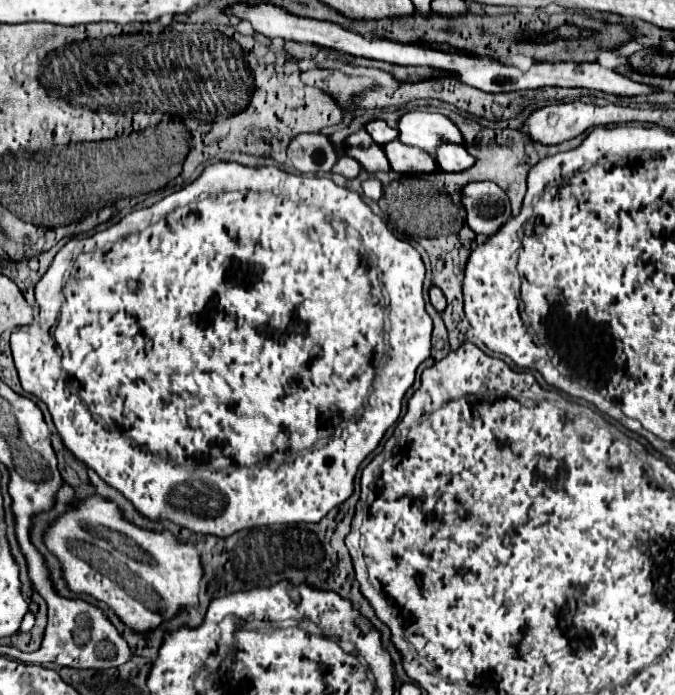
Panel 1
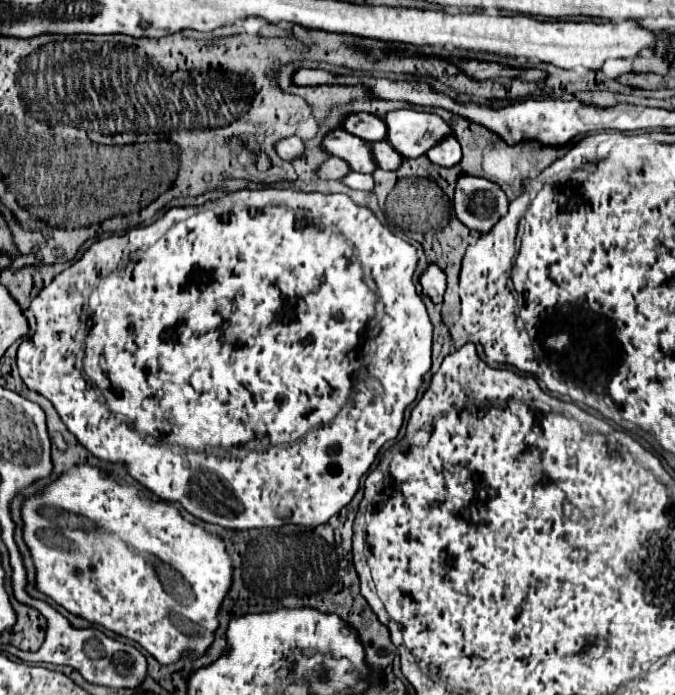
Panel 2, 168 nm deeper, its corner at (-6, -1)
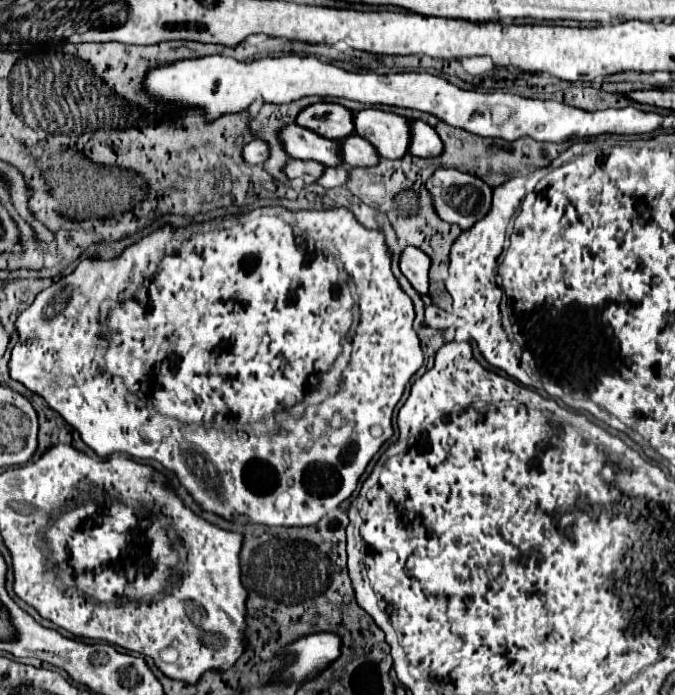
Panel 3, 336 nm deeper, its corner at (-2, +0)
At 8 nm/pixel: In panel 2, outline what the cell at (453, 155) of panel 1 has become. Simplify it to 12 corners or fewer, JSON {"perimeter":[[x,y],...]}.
{"perimeter":[[454,135],[444,137],[428,153],[428,159],[442,167],[460,161],[460,143]]}

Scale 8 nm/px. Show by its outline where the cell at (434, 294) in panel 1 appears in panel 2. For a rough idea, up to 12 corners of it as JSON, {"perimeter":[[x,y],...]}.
{"perimeter":[[428,263],[420,275],[426,297],[436,305],[446,291],[446,275]]}

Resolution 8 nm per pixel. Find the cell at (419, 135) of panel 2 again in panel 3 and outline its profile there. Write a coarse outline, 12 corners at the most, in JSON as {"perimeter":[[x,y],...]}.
{"perimeter":[[366,108],[356,134],[382,158],[410,148],[410,118]]}

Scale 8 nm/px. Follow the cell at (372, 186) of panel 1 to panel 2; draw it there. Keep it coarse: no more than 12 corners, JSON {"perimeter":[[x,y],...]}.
{"perimeter":[[350,171],[342,183],[350,189],[372,191],[372,175]]}

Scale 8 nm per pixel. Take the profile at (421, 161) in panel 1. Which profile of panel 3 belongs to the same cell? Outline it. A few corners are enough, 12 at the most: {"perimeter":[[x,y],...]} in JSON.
{"perimeter":[[350,134],[340,144],[344,164],[376,166],[378,152]]}

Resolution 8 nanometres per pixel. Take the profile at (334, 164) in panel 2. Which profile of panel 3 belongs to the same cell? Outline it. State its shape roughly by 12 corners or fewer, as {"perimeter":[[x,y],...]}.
{"perimeter":[[290,160],[284,166],[288,178],[314,184],[324,168],[314,160]]}

